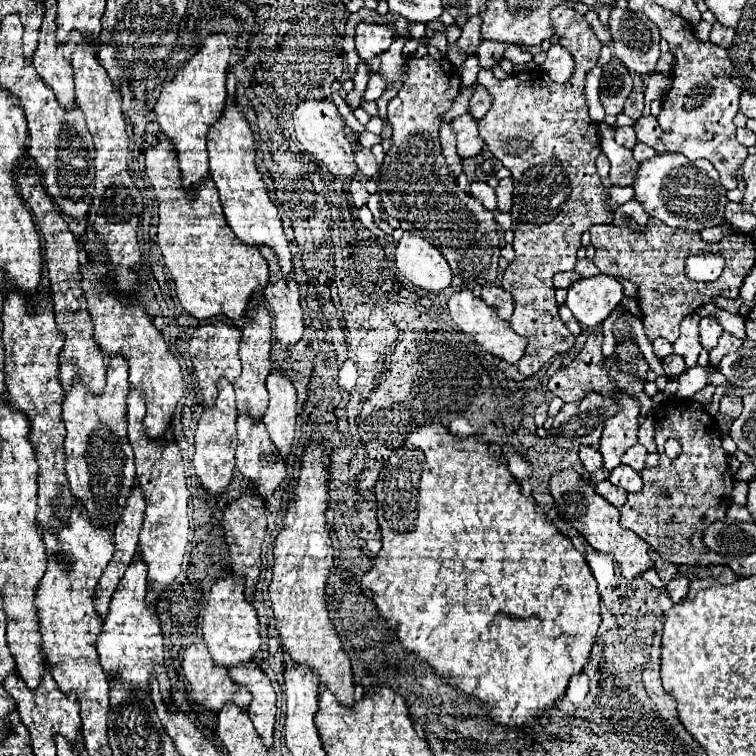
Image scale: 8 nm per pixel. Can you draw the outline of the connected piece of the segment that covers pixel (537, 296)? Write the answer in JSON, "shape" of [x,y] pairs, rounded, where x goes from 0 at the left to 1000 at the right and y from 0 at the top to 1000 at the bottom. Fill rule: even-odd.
{"shape":[[[741,7],[741,9],[735,9],[735,12],[730,12],[730,28],[733,28],[733,36],[735,36],[735,44],[742,48],[741,58],[749,63],[755,73],[758,74],[759,83],[762,83],[762,89],[759,89],[759,97],[757,97],[757,102],[749,107],[749,110],[733,110],[720,94],[696,94],[696,97],[680,97],[675,104],[669,104],[669,107],[661,107],[661,104],[656,104],[653,99],[651,99],[651,94],[643,94],[643,91],[638,91],[635,97],[632,97],[632,110],[635,112],[640,112],[643,118],[646,118],[646,123],[651,126],[651,131],[653,131],[653,139],[651,139],[651,144],[632,160],[632,171],[635,171],[635,181],[643,187],[643,194],[648,197],[648,202],[656,208],[656,210],[661,210],[664,213],[664,218],[669,221],[669,224],[675,224],[675,229],[677,229],[677,237],[680,237],[680,274],[677,274],[677,279],[675,279],[675,284],[677,284],[677,306],[680,306],[680,321],[677,321],[677,327],[680,327],[680,332],[683,332],[683,340],[675,345],[675,351],[669,353],[669,358],[667,358],[667,364],[664,364],[664,380],[669,382],[669,385],[675,385],[677,388],[677,393],[680,393],[680,414],[677,414],[677,419],[675,419],[675,430],[677,430],[677,435],[685,440],[685,443],[690,443],[690,446],[696,446],[698,448],[698,464],[696,464],[696,470],[688,475],[688,480],[685,480],[685,488],[688,488],[688,493],[690,496],[706,496],[730,470],[738,470],[738,467],[754,467],[757,462],[759,462],[759,454],[762,454],[762,446],[749,435],[749,430],[741,425],[741,419],[738,419],[738,403],[735,403],[735,396],[733,396],[733,377],[730,377],[730,366],[733,366],[733,361],[738,361],[738,358],[754,358],[754,356],[759,356],[759,348],[762,348],[762,332],[770,327],[770,321],[767,321],[767,313],[770,313],[770,308],[775,306],[775,303],[780,303],[783,298],[791,298],[791,295],[810,295],[812,292],[812,276],[810,274],[804,274],[804,266],[807,266],[807,258],[802,255],[802,250],[796,247],[796,237],[794,237],[794,231],[791,231],[791,226],[788,226],[788,218],[786,218],[786,213],[788,213],[788,208],[791,208],[791,202],[794,202],[794,181],[791,181],[791,165],[780,157],[780,152],[778,152],[778,139],[775,139],[775,128],[772,128],[772,112],[775,112],[775,97],[791,83],[791,75],[794,75],[794,65],[796,65],[796,57],[788,52],[788,46],[786,46],[786,41],[783,41],[783,36],[780,36],[780,30],[772,25],[772,20],[770,17],[765,17],[762,12],[757,12],[757,9],[749,9],[749,7]]]}

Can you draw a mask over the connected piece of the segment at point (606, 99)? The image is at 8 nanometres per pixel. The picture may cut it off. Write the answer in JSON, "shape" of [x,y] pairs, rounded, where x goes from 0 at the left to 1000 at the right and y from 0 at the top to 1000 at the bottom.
{"shape":[[[820,81],[799,86],[794,102],[794,136],[804,152],[817,152],[825,144],[825,134],[836,120],[836,102]]]}

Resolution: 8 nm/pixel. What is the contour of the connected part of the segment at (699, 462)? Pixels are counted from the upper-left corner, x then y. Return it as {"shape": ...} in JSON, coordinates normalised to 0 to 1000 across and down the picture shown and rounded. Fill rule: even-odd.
{"shape":[[[878,530],[868,546],[868,589],[873,602],[870,615],[847,623],[852,644],[844,652],[831,652],[831,660],[820,673],[820,694],[849,710],[884,745],[926,750],[960,747],[955,734],[937,729],[929,718],[929,700],[937,692],[960,684],[971,644],[947,554],[931,541],[915,544],[907,530]],[[881,581],[899,583],[902,594],[894,607],[881,604]]]}

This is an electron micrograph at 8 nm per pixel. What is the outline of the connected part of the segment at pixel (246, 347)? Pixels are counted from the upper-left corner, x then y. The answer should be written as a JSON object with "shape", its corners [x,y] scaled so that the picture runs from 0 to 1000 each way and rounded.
{"shape":[[[341,406],[341,414],[328,419],[328,427],[320,438],[317,451],[317,478],[320,478],[320,496],[310,504],[312,517],[312,538],[317,546],[328,544],[336,554],[344,554],[349,549],[349,538],[354,536],[354,520],[352,520],[352,499],[357,493],[357,454],[360,454],[360,417],[352,406]]]}

